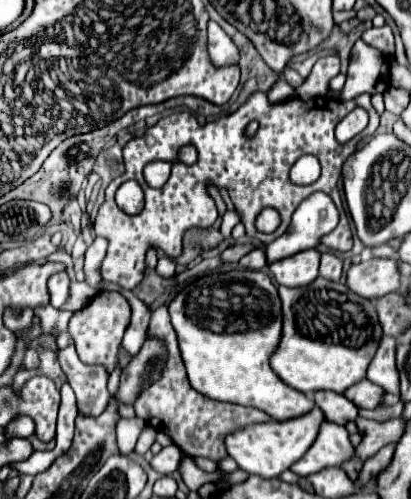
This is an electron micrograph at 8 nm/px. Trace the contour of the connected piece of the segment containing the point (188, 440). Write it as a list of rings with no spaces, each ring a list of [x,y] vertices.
[[[166,305],[152,311],[148,333],[158,335],[160,339],[168,341],[168,367],[166,367],[162,379],[158,379],[158,383],[152,383],[150,389],[146,389],[146,393],[142,393],[138,397],[138,403],[134,403],[134,411],[136,411],[136,417],[150,423],[154,429],[166,433],[186,457],[192,457],[192,459],[206,457],[206,459],[212,459],[214,463],[218,463],[218,461],[228,457],[228,451],[224,445],[226,435],[230,435],[242,427],[254,425],[254,423],[272,421],[272,417],[264,411],[258,411],[254,407],[244,407],[244,405],[236,405],[236,403],[210,399],[210,397],[198,393],[190,385],[182,355],[178,349],[178,337],[176,337],[172,323],[170,323],[170,313],[168,313]]]

